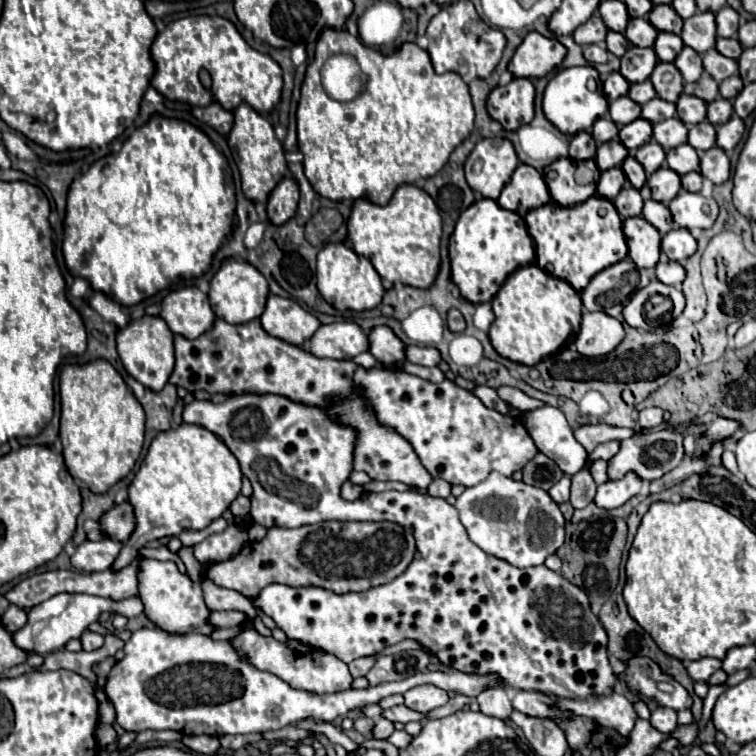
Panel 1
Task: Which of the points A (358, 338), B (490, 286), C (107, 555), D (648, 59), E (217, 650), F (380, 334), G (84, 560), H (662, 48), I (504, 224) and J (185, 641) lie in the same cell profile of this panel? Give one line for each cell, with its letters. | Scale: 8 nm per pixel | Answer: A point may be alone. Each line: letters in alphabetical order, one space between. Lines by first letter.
A
B I
C G
D
E J
F
H

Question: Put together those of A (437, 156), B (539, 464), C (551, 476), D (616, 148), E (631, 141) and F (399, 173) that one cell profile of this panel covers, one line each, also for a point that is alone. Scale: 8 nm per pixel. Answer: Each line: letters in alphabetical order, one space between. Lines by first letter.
A F
B C
D
E

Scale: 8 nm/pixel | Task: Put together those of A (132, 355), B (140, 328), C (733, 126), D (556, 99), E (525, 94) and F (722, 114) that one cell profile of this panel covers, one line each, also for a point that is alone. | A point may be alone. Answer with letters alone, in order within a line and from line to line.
A B
C
D
E
F

